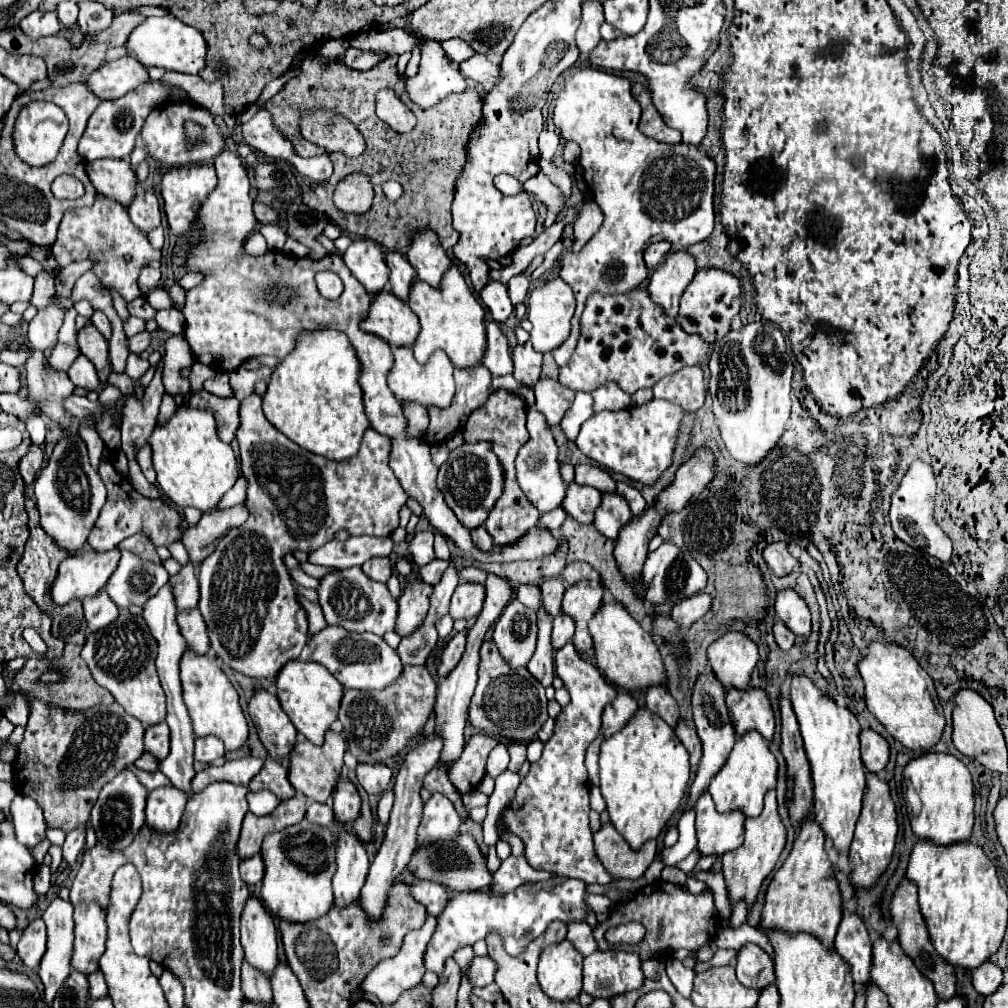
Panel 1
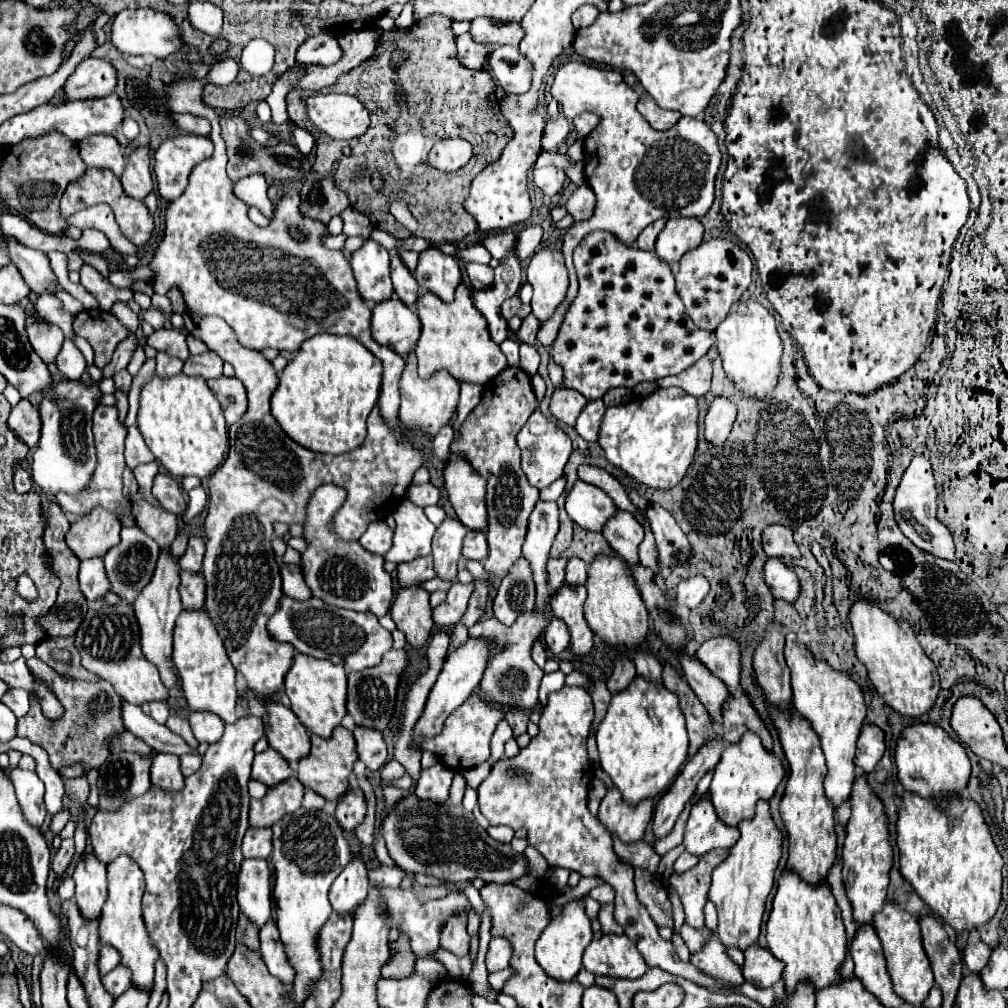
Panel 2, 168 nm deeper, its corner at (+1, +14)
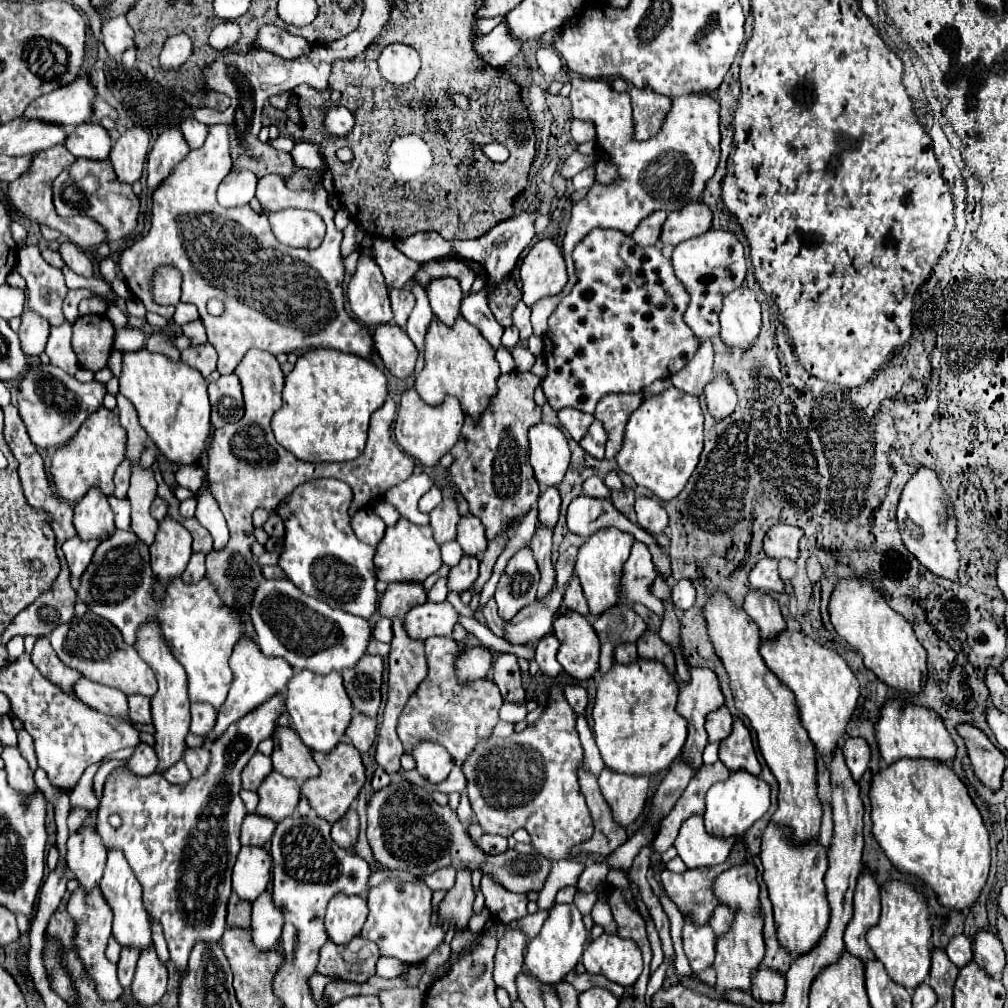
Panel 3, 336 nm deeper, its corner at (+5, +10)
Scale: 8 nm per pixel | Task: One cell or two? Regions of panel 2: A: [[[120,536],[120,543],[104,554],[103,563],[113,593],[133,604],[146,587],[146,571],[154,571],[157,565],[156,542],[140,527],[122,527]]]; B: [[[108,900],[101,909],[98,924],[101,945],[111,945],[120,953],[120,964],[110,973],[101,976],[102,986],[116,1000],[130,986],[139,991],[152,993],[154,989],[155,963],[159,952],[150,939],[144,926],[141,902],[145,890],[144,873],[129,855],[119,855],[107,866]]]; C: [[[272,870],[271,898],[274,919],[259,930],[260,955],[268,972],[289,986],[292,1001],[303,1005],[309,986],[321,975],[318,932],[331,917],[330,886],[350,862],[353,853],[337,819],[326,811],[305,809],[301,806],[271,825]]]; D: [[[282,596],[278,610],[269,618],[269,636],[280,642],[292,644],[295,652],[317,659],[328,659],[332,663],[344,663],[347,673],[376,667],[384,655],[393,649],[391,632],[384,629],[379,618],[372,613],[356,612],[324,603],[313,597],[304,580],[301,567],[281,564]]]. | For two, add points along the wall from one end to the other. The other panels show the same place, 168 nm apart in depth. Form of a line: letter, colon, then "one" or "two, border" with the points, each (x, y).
A: one
B: two, border (120, 964), (130, 971), (131, 985)
C: two, border (274, 919), (279, 938), (287, 954), (287, 959), (295, 970), (290, 987)
D: two, border (284, 596), (295, 597), (298, 600), (312, 597)

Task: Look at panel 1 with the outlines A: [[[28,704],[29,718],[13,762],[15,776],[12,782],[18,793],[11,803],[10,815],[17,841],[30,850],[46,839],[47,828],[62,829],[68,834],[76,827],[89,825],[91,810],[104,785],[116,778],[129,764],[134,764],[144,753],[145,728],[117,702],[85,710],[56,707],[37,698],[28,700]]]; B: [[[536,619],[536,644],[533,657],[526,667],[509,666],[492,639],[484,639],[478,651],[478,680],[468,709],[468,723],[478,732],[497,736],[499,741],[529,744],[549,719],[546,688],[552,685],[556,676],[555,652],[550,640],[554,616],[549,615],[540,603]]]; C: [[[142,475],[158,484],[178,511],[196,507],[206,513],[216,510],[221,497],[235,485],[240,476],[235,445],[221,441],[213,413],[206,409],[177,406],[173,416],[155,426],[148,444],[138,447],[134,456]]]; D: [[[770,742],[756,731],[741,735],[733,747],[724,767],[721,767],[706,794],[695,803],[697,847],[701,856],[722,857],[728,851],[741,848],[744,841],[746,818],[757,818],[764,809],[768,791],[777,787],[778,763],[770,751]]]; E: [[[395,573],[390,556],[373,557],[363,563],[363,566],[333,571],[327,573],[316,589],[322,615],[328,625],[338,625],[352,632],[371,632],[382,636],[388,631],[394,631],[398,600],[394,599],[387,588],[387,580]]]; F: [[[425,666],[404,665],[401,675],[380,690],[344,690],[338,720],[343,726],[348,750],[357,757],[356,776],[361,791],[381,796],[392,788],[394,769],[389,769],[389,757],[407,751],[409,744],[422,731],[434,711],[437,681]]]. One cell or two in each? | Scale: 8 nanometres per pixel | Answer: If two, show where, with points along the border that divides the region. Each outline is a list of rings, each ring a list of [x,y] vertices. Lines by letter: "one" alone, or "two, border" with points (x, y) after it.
A: two, border (18, 792), (30, 796), (36, 802), (42, 810), (45, 824), (48, 827)
B: two, border (526, 667), (535, 678), (545, 688)
C: two, border (148, 443), (151, 452), (151, 463), (157, 482)
D: two, border (709, 792), (713, 805), (720, 812), (739, 812), (745, 818)
E: two, border (361, 566), (360, 568), (371, 578), (385, 583)
F: two, border (359, 762), (385, 761), (388, 763)

